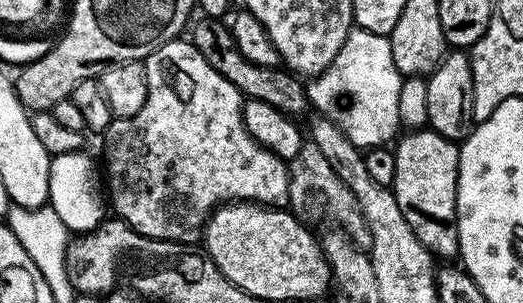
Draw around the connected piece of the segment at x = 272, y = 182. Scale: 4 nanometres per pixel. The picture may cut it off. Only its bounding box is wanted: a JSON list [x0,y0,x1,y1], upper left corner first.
[104,39,290,241]

